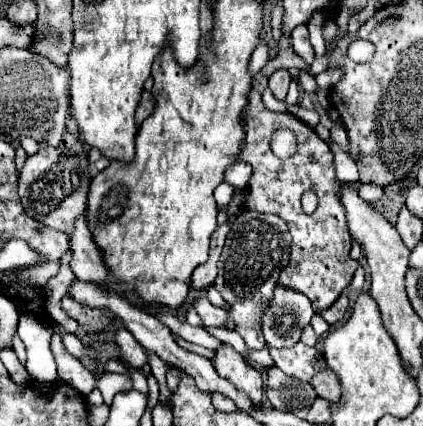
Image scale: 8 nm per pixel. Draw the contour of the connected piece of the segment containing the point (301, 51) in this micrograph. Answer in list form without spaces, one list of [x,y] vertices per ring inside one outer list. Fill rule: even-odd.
[[[299,25],[297,29],[293,29],[291,33],[291,45],[295,49],[295,53],[305,61],[305,63],[313,63],[315,59],[315,53],[313,53],[313,47],[309,43],[309,37],[307,37],[307,25]]]

